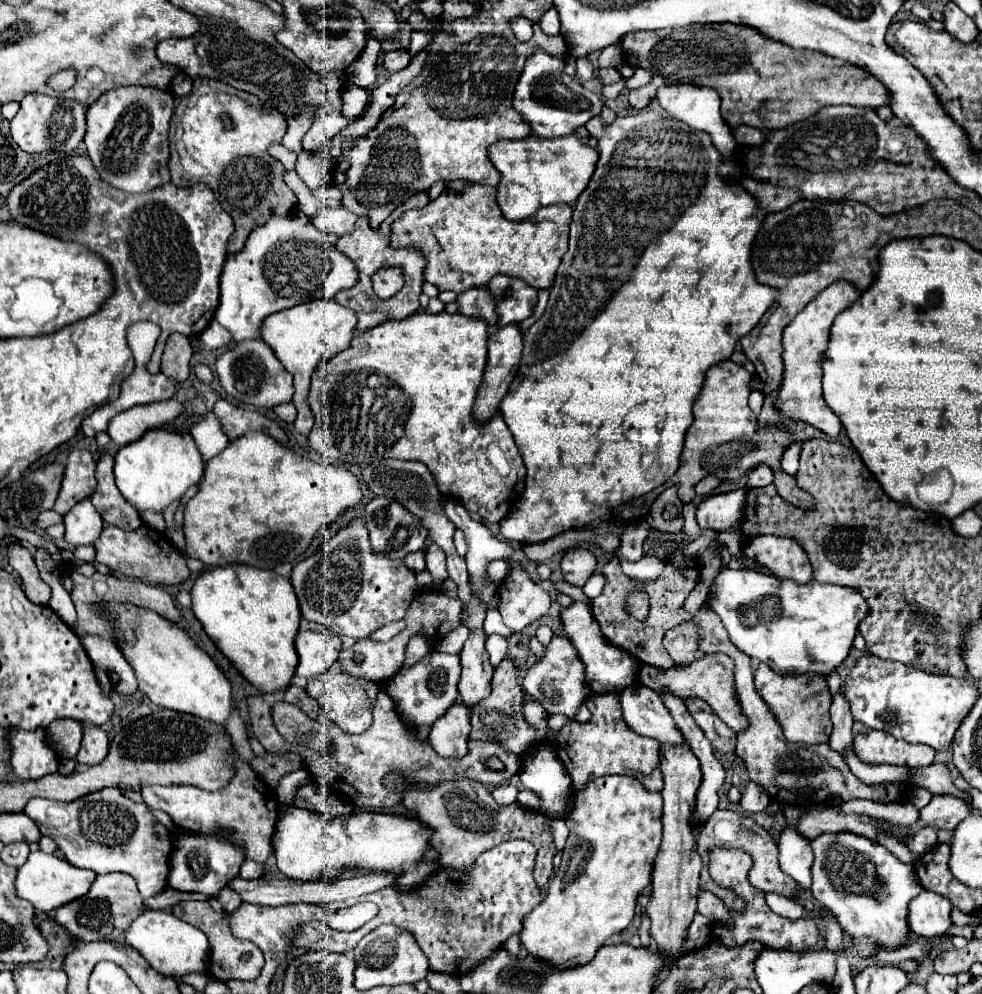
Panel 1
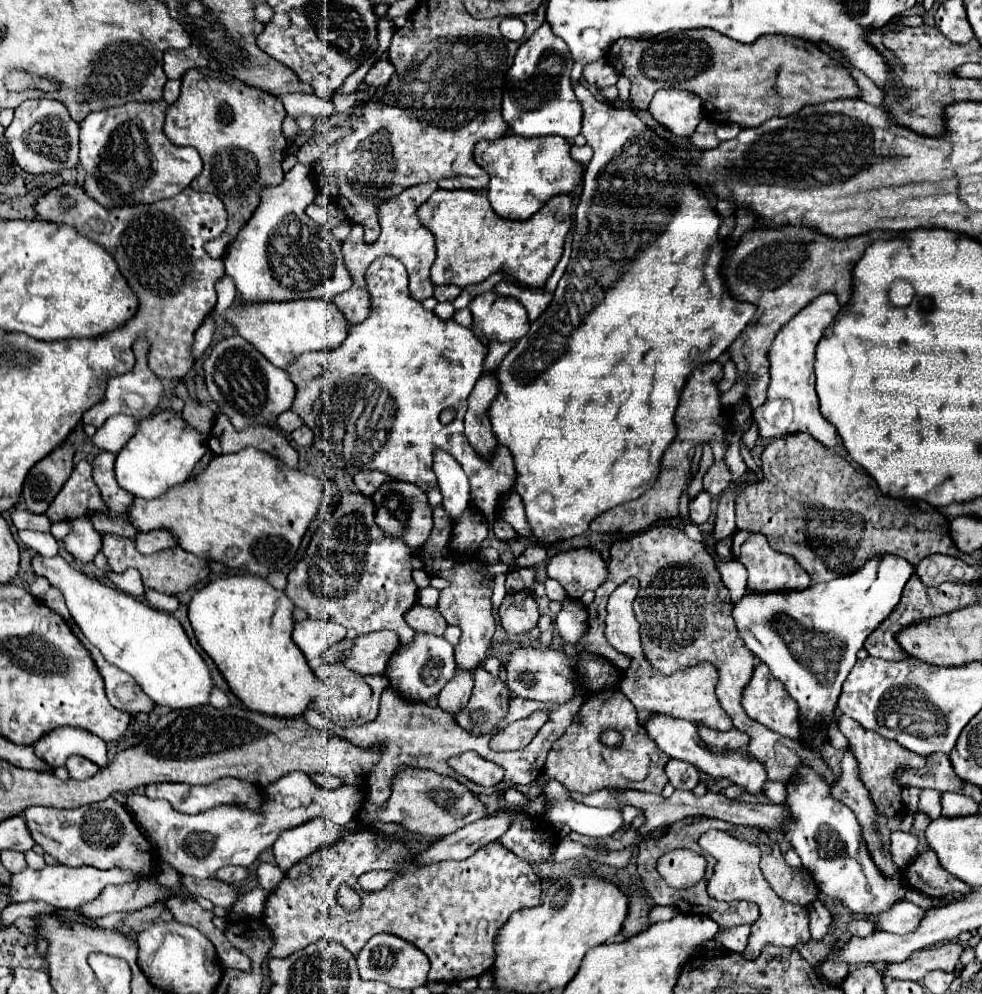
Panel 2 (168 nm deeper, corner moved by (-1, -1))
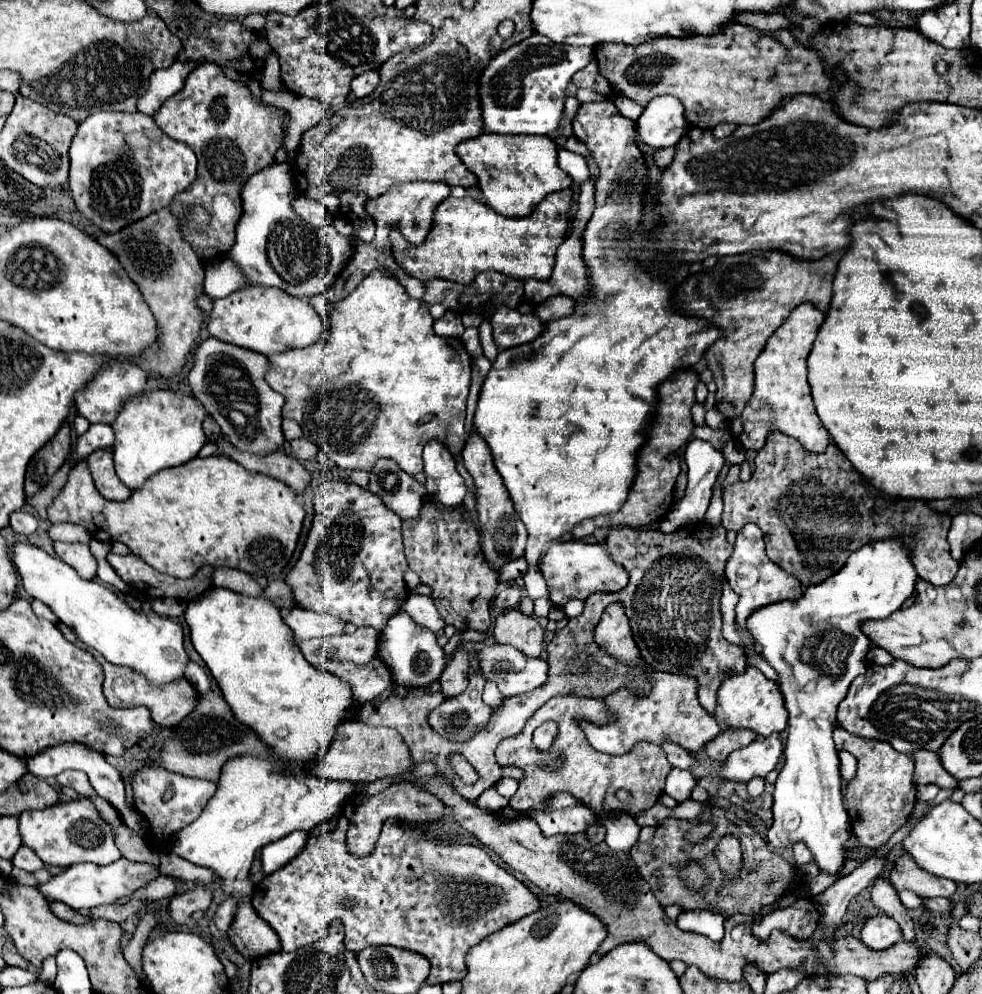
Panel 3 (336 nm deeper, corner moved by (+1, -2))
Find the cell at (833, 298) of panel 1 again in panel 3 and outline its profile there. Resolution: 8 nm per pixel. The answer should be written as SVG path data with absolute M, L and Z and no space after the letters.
M801 303L767 339L765 349L755 361L755 391L747 401L743 413L737 417L737 423L741 423L741 431L735 433L735 437L745 451L759 451L769 431L781 431L797 439L811 453L823 453L827 449L829 431L823 427L819 415L815 413L805 365L811 343L817 335L817 327L821 327L823 319L825 315L817 311L811 303Z

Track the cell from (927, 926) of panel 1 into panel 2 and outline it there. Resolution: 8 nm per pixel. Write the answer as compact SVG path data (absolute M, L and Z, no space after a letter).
M899 900L887 914L879 914L877 928L881 932L909 934L919 928L925 914L927 914L927 908L917 906L909 900Z

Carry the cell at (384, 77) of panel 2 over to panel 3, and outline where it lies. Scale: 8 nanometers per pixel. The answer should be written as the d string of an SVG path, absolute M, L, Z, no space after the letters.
M367 71L365 75L359 75L359 77L353 79L353 83L351 83L351 93L353 93L357 99L363 99L363 97L367 97L367 95L377 87L377 81L379 81L377 71Z

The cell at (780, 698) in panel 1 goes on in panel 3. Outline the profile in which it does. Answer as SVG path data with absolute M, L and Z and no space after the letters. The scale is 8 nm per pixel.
M749 665L743 675L729 675L723 679L717 691L717 707L713 711L717 721L725 721L733 729L753 729L759 735L781 733L787 729L787 711L779 687L767 679L757 667Z

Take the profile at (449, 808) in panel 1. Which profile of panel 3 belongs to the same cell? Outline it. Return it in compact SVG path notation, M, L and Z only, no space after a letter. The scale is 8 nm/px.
M409 781L391 783L385 791L375 793L375 795L353 795L345 803L345 809L343 809L343 815L349 819L349 829L347 829L349 853L359 855L359 857L371 855L373 843L379 839L381 825L389 817L397 817L399 821L407 821L407 823L419 823L419 821L441 819L443 811L445 811L445 807L441 807L441 801L433 799L433 795L429 795L425 791L417 791L417 787L413 787L413 783L409 783Z

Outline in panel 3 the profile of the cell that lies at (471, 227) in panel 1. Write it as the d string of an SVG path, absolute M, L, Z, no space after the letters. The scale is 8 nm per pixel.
M563 189L547 195L535 211L525 219L505 219L491 207L477 203L471 197L445 199L431 227L431 233L421 245L411 245L399 232L390 234L393 259L405 269L407 275L429 281L449 279L461 285L471 285L473 279L483 271L497 271L515 279L539 279L547 281L555 265L555 249L563 243L573 203L573 189Z

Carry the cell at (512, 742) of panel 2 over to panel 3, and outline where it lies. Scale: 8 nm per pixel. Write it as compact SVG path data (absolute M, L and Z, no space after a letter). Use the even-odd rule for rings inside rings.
M557 695L549 699L539 711L529 719L525 725L525 731L513 739L505 739L499 743L495 756L500 765L518 767L523 771L523 779L519 779L519 789L511 797L509 805L513 809L541 809L545 811L547 799L559 791L571 793L579 803L585 803L593 813L603 813L603 811L615 811L615 813L639 813L657 803L657 799L663 793L665 787L665 777L671 771L671 765L665 757L665 751L659 747L653 747L651 743L639 743L633 747L633 751L613 757L595 751L589 741L585 739L583 731L577 727L575 717L585 717L593 723L607 723L609 711L603 703L603 699L589 699L589 697L577 697L577 695ZM545 721L555 721L557 727L557 737L553 745L547 751L539 751L533 744L533 732ZM565 755L565 765L559 771L545 771L543 765L553 761L555 757ZM615 791L627 791L631 793L629 803L621 803L615 797Z

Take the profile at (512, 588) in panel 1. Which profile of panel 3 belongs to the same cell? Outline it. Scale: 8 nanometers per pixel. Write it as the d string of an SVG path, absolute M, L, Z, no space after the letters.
M507 609L497 617L493 637L497 643L517 647L527 657L539 657L543 651L541 625L517 609Z

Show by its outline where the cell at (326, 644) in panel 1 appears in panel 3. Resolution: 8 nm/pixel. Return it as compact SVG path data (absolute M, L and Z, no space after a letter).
M293 607L283 621L291 627L297 639L331 637L331 635L341 635L345 631L345 621L329 613L317 613L303 607Z

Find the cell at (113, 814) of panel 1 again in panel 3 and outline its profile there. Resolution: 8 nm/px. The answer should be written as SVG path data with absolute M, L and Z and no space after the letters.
M89 799L77 801L63 801L51 805L41 811L25 811L19 815L19 835L23 845L33 849L37 857L45 865L55 867L69 867L75 863L95 863L95 865L109 865L121 859L121 853L115 847L113 831L107 823L101 821L97 809Z

